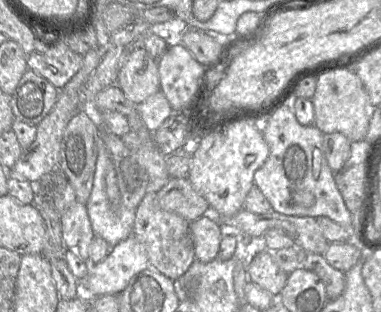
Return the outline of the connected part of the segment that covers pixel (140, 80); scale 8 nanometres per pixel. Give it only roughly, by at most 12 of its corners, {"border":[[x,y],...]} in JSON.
{"border":[[136,49],[117,85],[134,104],[160,91],[158,62]]}

